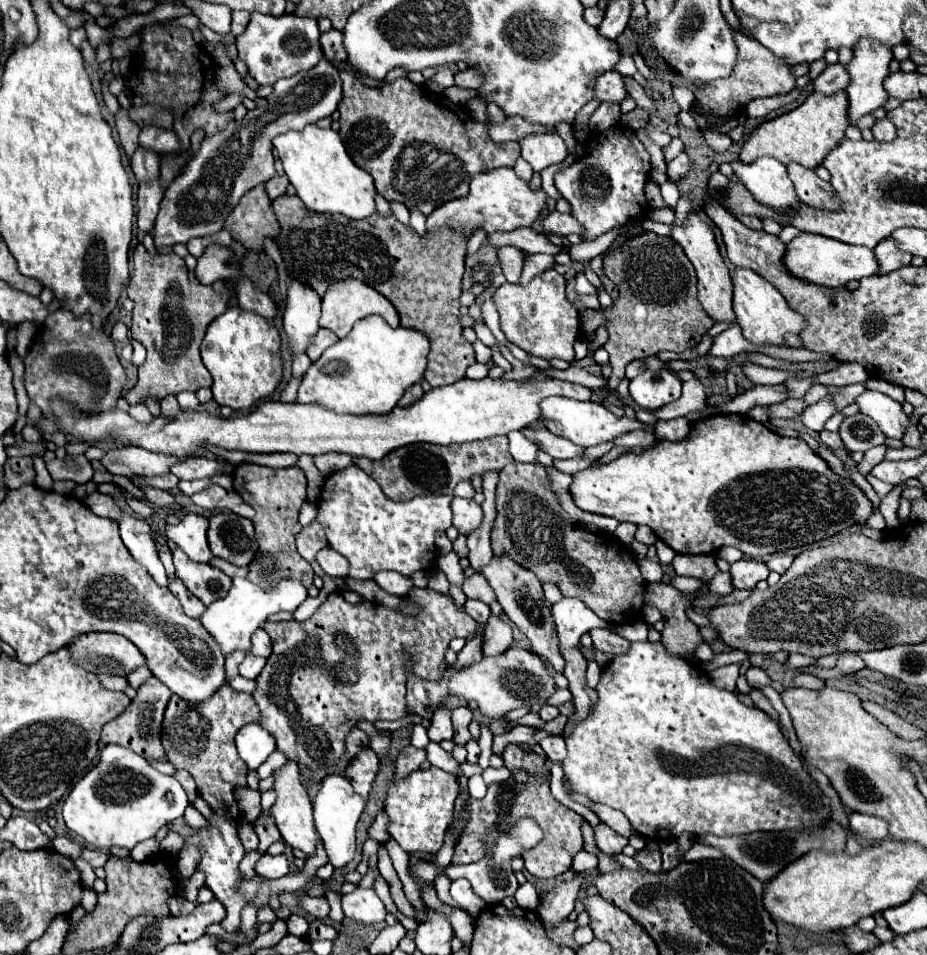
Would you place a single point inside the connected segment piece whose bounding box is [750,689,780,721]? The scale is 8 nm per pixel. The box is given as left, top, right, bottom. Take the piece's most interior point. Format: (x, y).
(760, 700)

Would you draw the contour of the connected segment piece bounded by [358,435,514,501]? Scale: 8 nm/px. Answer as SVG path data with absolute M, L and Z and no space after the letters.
M496 435L492 439L460 443L460 445L430 445L430 443L414 443L400 447L388 453L380 461L358 459L358 467L368 471L368 475L382 487L382 491L390 499L408 501L416 495L452 495L454 487L462 479L470 479L472 475L482 475L486 471L500 471L506 463L514 461L508 451L508 437Z

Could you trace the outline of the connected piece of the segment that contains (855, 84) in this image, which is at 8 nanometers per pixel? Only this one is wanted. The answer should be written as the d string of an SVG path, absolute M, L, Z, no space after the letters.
M860 39L860 43L856 45L854 59L846 67L848 73L852 75L852 83L846 89L848 101L850 101L848 117L850 117L850 125L852 127L858 127L860 117L864 117L864 115L868 115L868 113L884 107L884 103L888 101L888 93L886 93L886 89L884 89L882 83L888 77L888 63L890 61L892 61L892 49L890 47L884 47L880 43L872 43L868 39Z

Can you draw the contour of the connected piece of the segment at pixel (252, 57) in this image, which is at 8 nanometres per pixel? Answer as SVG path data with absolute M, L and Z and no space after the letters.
M252 13L252 19L242 35L236 37L238 57L246 63L250 77L260 85L274 85L278 79L294 77L298 71L308 71L324 55L320 51L320 31L316 19L298 17L298 15L280 15L266 17L262 13Z

